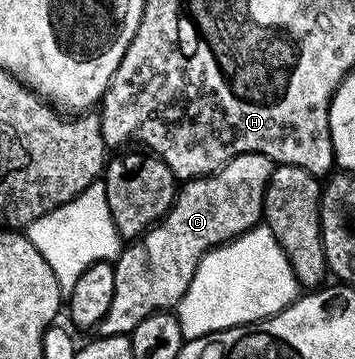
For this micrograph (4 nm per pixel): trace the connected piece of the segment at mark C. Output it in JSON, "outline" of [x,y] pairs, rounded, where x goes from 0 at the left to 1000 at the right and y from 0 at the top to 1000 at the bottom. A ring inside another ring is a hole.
{"outline":[[[679,429],[642,446],[642,457],[620,465],[606,485],[515,504],[493,538],[479,588],[456,604],[454,618],[414,641],[375,680],[358,682],[318,733],[327,802],[315,813],[315,858],[304,858],[299,877],[276,897],[273,928],[293,942],[330,930],[363,936],[383,903],[406,891],[406,880],[428,880],[442,864],[499,855],[518,813],[530,813],[530,791],[541,791],[541,769],[575,710],[634,674],[670,663],[687,643],[707,641],[741,616],[744,535],[755,524],[755,501],[775,460],[763,440],[741,429]]]}

